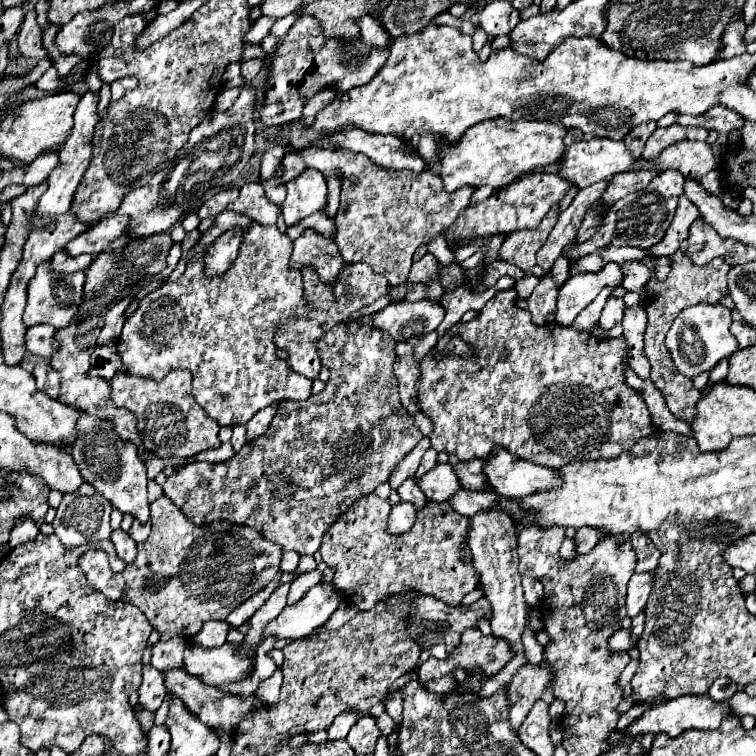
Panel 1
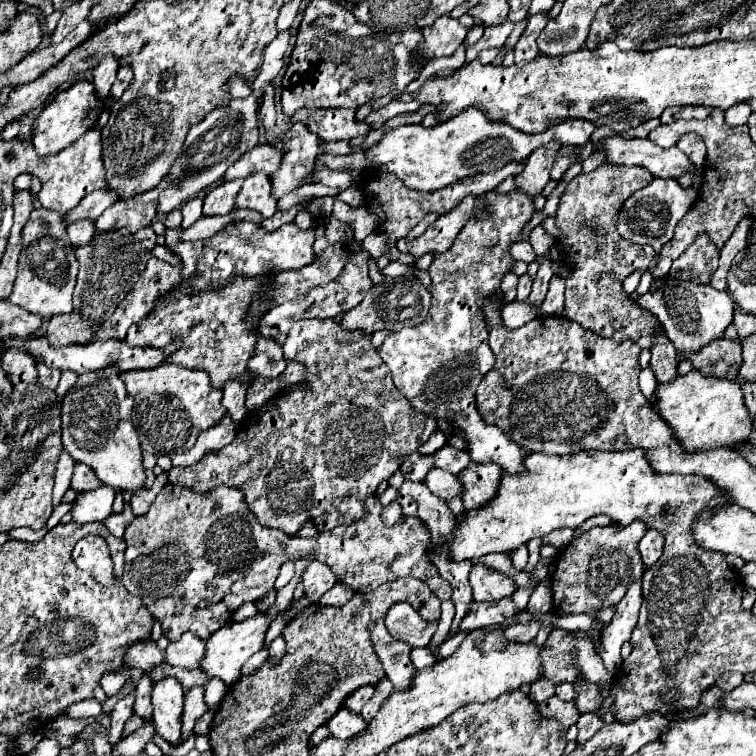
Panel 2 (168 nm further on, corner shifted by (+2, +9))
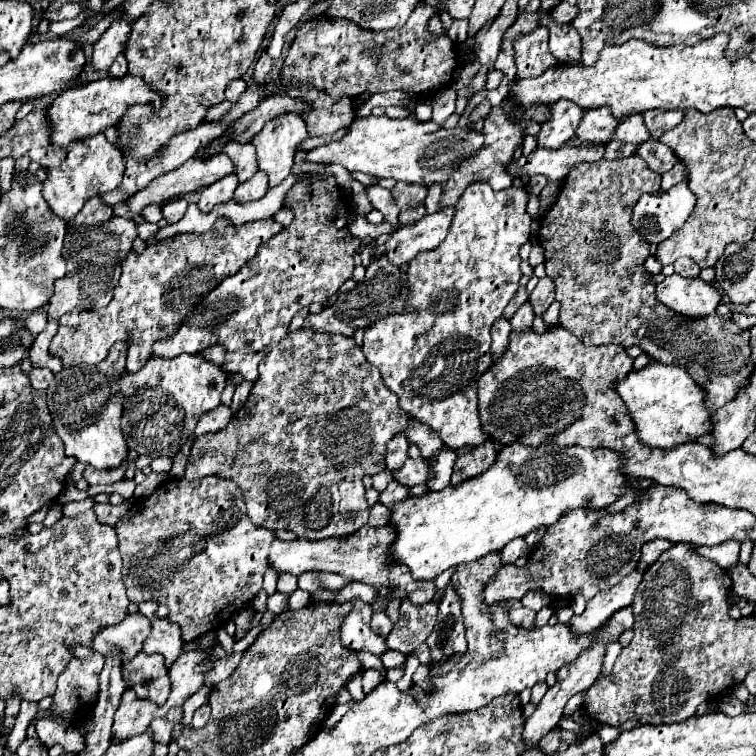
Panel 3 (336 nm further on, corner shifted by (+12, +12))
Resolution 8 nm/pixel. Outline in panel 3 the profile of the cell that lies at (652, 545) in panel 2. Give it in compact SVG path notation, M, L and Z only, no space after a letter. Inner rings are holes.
M660 538L644 544L644 546L642 546L642 562L648 564L648 566L652 566L652 564L660 558L660 554L662 554L664 550L672 548L672 546L674 546L674 542L670 542L670 540L660 540Z

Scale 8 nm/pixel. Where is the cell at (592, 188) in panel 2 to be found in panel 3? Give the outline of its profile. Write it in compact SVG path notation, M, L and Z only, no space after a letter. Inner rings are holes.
M640 156L600 160L594 164L580 164L570 170L562 184L562 190L552 204L552 208L540 218L538 242L546 256L546 274L556 284L556 300L562 304L560 326L578 336L586 346L598 344L620 344L624 348L638 346L652 360L664 364L678 364L688 370L694 382L704 388L704 406L710 412L722 408L728 400L736 398L740 386L748 382L754 372L750 360L750 332L736 328L732 320L724 320L718 314L706 320L688 320L678 312L672 312L656 300L656 284L652 284L650 274L644 268L650 256L650 244L632 228L632 208L642 194L656 194L661 189L661 175L648 170Z

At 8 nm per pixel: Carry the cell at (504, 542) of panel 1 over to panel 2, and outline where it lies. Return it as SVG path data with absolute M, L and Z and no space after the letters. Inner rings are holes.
M472 461L458 479L464 485L464 509L470 513L478 507L484 507L484 503L490 503L490 499L496 495L498 483L502 479L502 469L496 463L480 465Z

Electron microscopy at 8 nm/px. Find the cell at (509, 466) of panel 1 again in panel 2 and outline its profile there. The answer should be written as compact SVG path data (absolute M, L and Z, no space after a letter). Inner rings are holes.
M490 191L490 193L484 193L484 197L488 203L490 215L486 219L468 221L466 227L458 233L454 245L446 253L438 255L430 265L430 277L432 277L430 317L426 317L426 321L416 327L392 333L380 345L378 353L384 359L384 363L390 367L394 385L410 401L410 405L414 409L418 409L426 415L432 415L432 417L452 419L458 425L458 429L462 429L466 433L468 453L476 463L498 463L504 473L520 475L522 471L526 471L524 469L526 451L522 451L522 447L514 445L514 441L508 439L500 427L494 427L494 425L488 425L482 421L482 417L476 411L474 391L476 391L478 383L482 381L482 377L486 375L486 371L490 371L490 367L494 365L494 353L488 347L488 331L486 331L486 323L482 317L482 303L484 303L486 295L500 289L500 279L504 277L506 271L510 271L510 267L514 263L514 259L508 253L508 245L514 241L520 241L520 231L526 225L526 221L532 219L536 209L534 209L534 203L530 201L530 197L524 195L522 191L512 191L506 195Z

